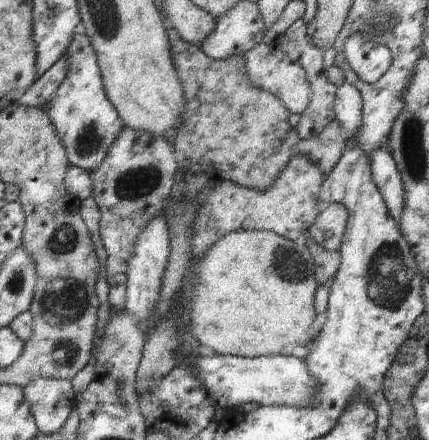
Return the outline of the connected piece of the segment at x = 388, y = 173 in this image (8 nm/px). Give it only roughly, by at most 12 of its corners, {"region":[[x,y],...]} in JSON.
{"region":[[385,149],[369,153],[369,170],[395,221],[403,187],[395,161]]}

